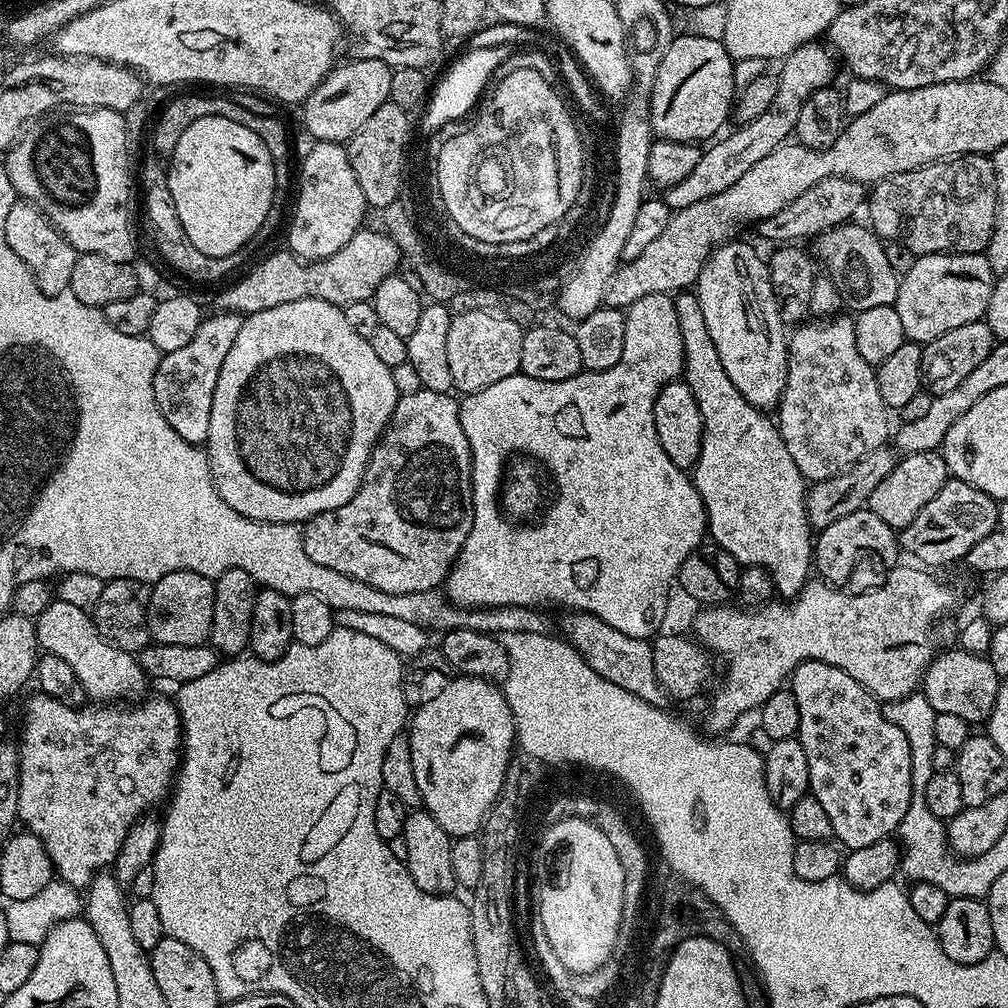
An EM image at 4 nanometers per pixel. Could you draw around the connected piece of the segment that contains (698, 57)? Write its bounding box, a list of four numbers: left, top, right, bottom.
[648,35,737,144]

